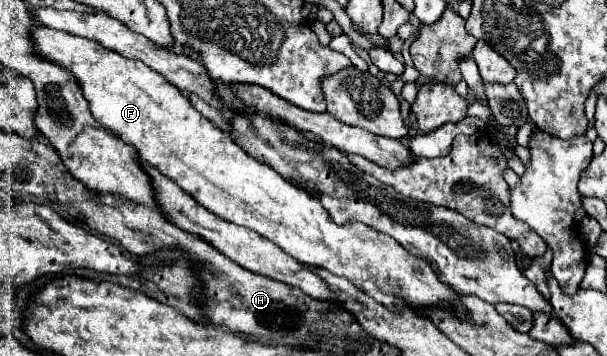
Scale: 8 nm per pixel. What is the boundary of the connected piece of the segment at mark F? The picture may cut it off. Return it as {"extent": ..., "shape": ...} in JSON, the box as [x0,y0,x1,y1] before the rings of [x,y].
{"extent":[31,26,465,318],"shape":[[[35,26],[31,30],[31,42],[35,48],[35,54],[43,60],[49,60],[53,64],[59,64],[63,70],[71,72],[75,80],[79,82],[83,96],[89,102],[91,114],[95,120],[105,126],[107,130],[115,132],[119,138],[123,138],[127,144],[131,144],[141,160],[149,162],[153,168],[163,172],[163,176],[171,178],[177,186],[181,186],[187,194],[191,194],[201,206],[205,206],[209,212],[217,214],[223,220],[229,220],[239,226],[247,226],[261,236],[275,242],[281,250],[285,250],[289,256],[295,256],[295,260],[303,264],[315,264],[319,268],[329,270],[335,276],[343,276],[349,282],[353,282],[361,292],[375,298],[381,304],[391,306],[395,298],[401,298],[407,306],[425,308],[437,302],[447,302],[465,318],[465,308],[459,304],[457,294],[447,286],[441,284],[431,266],[411,256],[401,244],[397,244],[391,236],[379,234],[373,228],[361,224],[361,222],[347,222],[347,224],[335,224],[329,216],[329,212],[319,204],[317,198],[309,196],[305,190],[291,186],[285,178],[281,178],[275,170],[269,166],[257,162],[249,154],[245,154],[231,136],[217,128],[211,120],[201,116],[185,94],[181,94],[173,84],[169,84],[161,74],[151,70],[141,60],[129,60],[121,56],[115,50],[109,50],[101,46],[95,40],[81,38],[63,30],[53,30],[47,26]]]}

